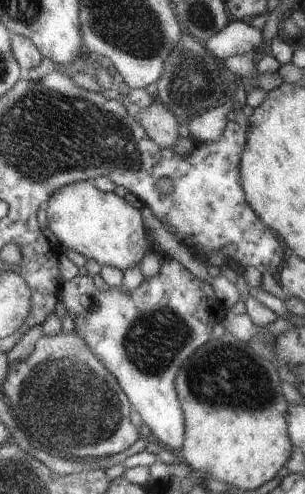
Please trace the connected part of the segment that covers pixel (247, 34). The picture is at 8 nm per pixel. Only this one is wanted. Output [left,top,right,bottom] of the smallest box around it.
[203,19,262,61]

